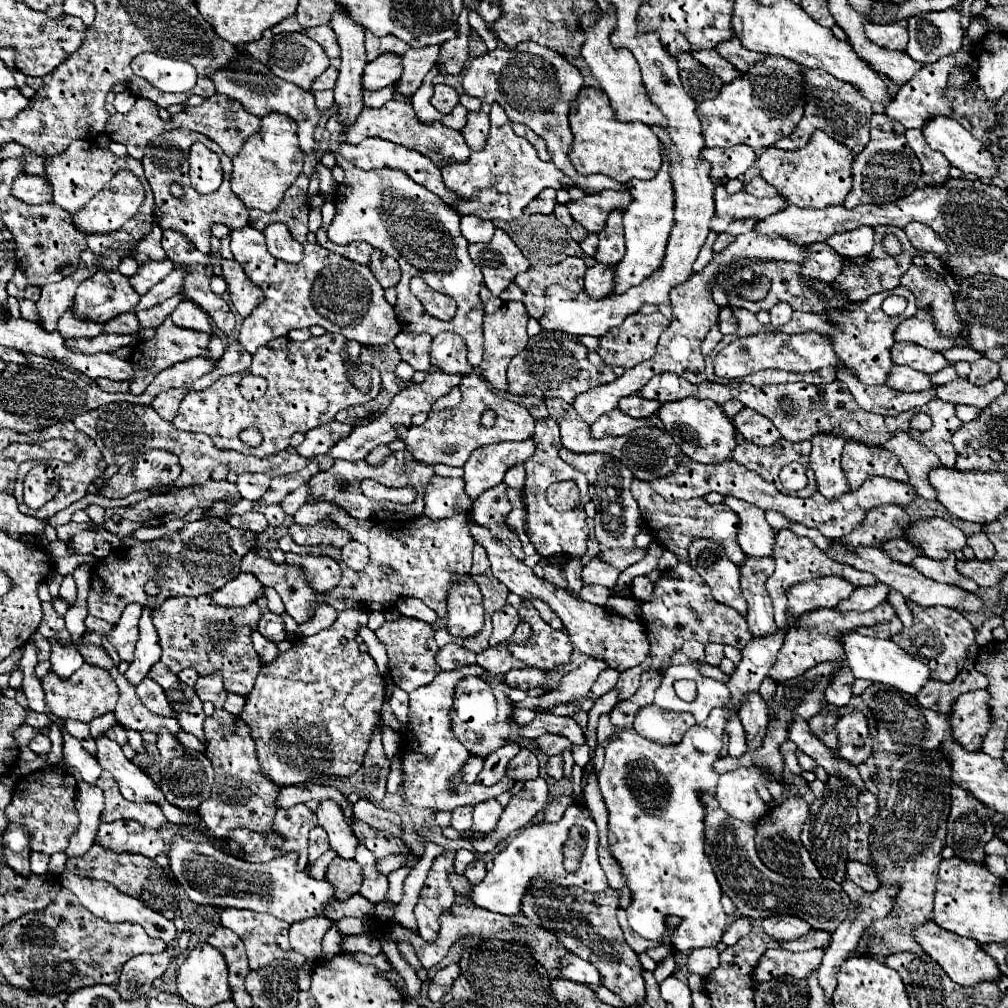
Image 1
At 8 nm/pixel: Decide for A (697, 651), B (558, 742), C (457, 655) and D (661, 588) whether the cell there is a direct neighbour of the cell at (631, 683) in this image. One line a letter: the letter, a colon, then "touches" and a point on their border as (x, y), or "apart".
A: apart
B: apart
C: apart
D: touches (639, 682)

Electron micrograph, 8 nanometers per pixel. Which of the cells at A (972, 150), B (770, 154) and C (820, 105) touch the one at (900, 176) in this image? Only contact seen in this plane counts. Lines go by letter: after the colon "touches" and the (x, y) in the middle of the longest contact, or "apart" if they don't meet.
A: apart
B: touches (851, 178)
C: touches (869, 135)

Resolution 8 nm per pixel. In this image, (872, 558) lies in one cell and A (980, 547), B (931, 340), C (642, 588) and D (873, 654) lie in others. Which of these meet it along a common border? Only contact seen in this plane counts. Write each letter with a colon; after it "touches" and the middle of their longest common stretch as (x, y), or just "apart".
A: apart
B: apart
C: apart
D: apart

